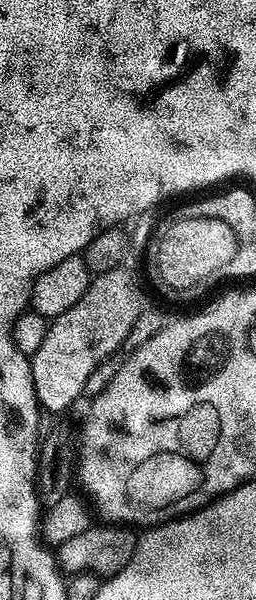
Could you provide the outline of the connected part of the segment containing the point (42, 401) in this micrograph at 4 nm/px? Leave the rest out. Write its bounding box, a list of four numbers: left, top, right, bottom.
[30,267,145,413]

